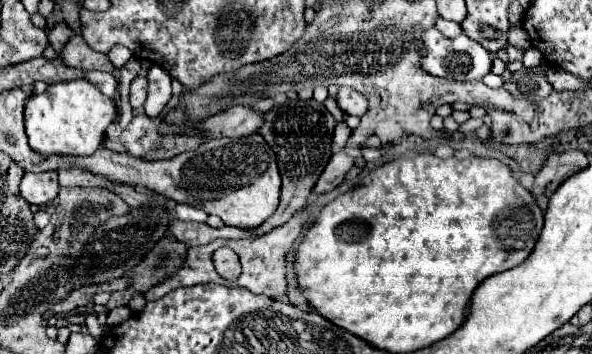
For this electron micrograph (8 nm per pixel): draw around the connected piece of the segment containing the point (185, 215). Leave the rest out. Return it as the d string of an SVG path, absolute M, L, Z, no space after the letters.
M177 205L175 213L177 213L177 219L181 219L181 221L199 221L199 223L207 221L207 213L203 209L197 209L191 205Z

